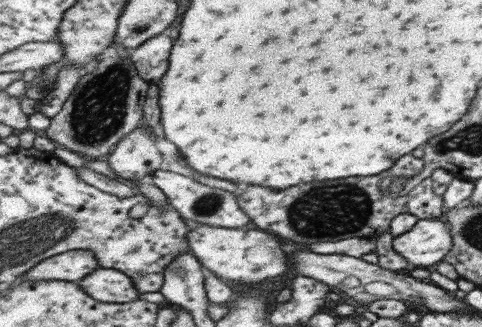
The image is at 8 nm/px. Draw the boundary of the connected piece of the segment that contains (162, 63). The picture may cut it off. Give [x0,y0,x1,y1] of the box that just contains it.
[131,32,173,82]

